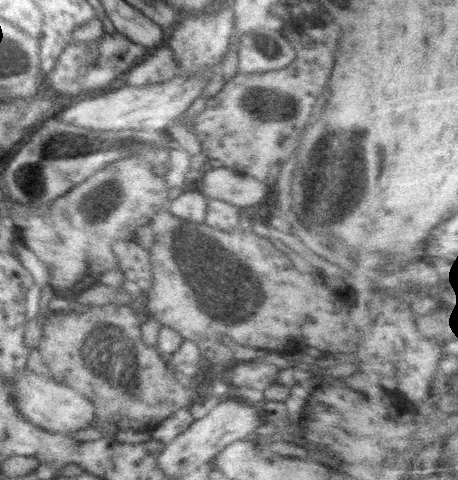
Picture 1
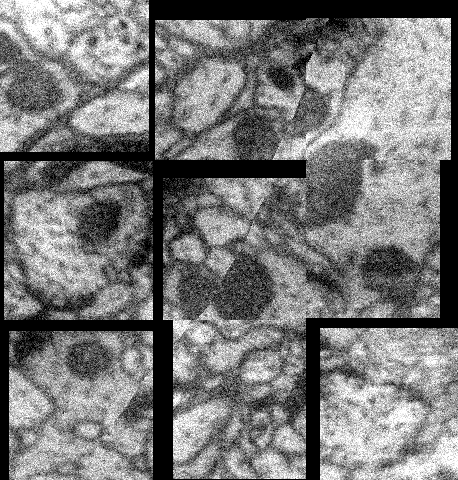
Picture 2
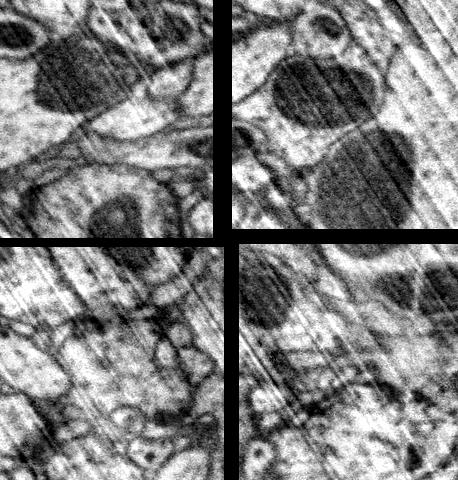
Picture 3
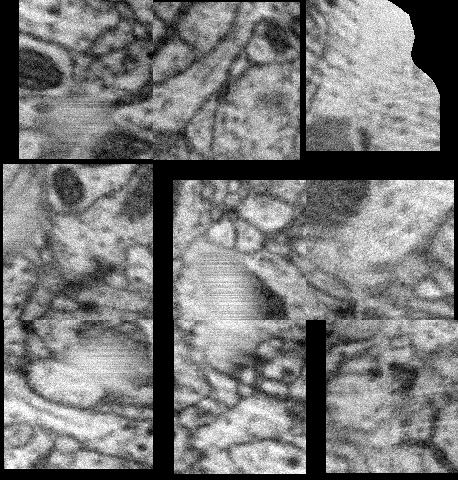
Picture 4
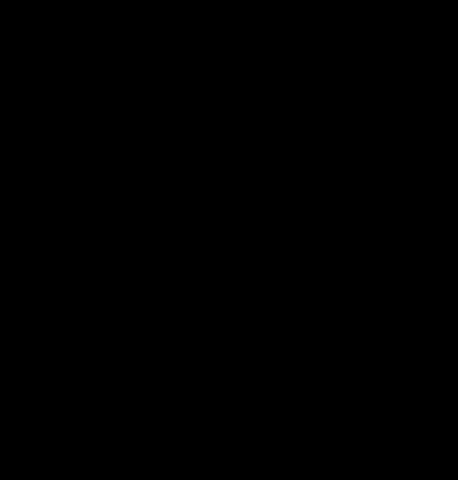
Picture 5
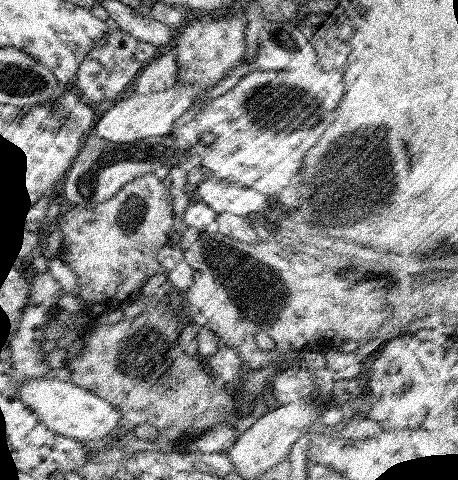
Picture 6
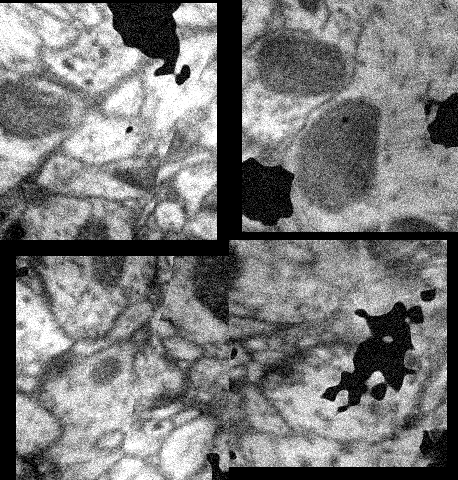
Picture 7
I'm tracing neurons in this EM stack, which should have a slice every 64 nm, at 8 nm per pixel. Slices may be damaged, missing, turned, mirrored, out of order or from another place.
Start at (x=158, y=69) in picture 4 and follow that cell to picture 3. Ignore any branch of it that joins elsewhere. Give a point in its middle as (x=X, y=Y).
(x=170, y=81)

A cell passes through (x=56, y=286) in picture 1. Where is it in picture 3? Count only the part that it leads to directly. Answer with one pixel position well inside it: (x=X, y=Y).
(x=103, y=228)

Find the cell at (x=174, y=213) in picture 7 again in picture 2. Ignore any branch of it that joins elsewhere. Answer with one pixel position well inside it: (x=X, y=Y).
(x=188, y=248)

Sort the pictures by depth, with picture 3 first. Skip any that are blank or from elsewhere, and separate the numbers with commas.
3, 7, 2, 6, 1, 4

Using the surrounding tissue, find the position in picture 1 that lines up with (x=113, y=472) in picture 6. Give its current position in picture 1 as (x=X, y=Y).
(x=73, y=463)

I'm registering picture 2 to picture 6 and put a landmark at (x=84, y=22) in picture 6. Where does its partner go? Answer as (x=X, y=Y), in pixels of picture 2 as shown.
(x=86, y=5)

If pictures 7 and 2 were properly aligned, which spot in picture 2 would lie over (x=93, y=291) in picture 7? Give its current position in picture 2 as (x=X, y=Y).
(x=69, y=264)

